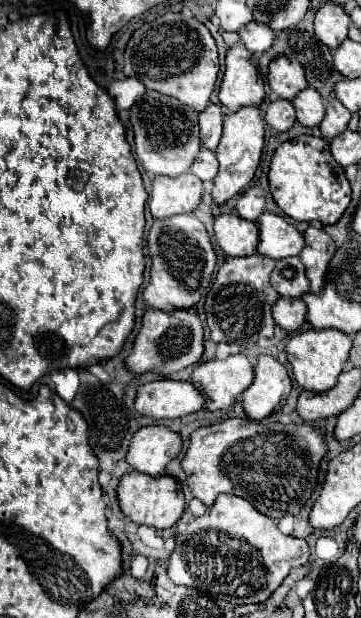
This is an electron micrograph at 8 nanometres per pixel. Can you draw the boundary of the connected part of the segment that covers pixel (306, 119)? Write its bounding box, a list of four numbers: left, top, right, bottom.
[292,88,324,126]

